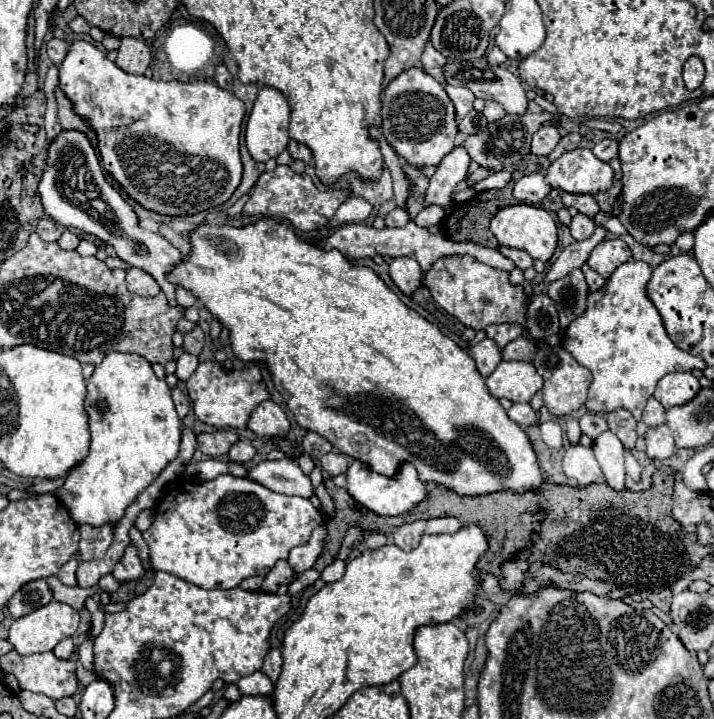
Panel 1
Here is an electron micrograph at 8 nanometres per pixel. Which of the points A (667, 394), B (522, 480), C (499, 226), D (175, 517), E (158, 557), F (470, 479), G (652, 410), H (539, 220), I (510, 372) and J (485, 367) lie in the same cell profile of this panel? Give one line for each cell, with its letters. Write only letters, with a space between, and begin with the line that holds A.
A
B F
C H
D E
G
I
J

